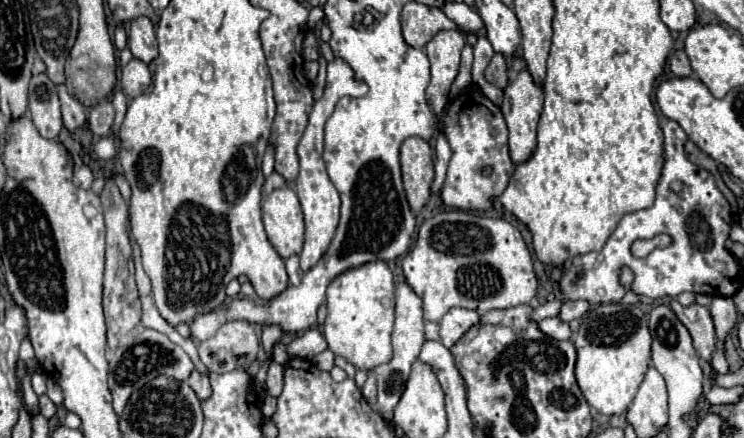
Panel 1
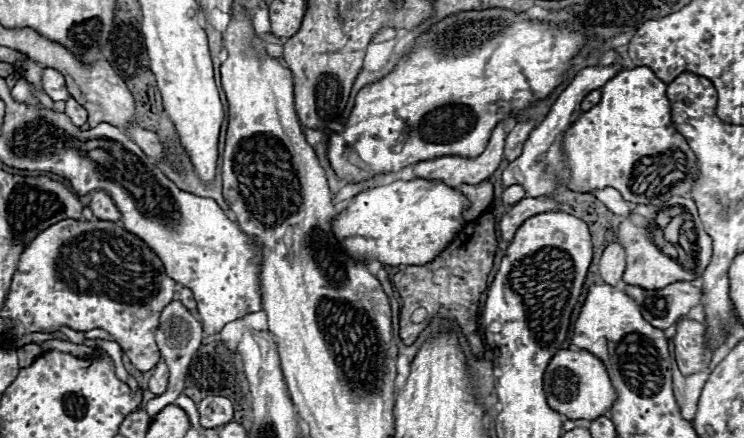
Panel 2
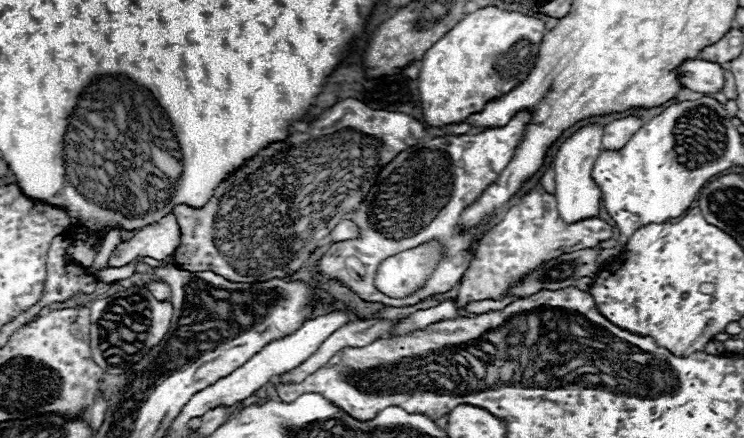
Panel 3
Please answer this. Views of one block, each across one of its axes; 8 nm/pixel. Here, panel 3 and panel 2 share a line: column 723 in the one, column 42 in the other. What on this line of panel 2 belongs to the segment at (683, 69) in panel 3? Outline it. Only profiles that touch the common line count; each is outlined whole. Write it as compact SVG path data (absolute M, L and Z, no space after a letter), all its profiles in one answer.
M44 68L44 72L42 72L42 88L44 88L44 92L46 92L54 102L58 102L58 100L68 100L68 98L70 98L70 94L68 94L68 90L66 90L66 86L64 86L62 74L60 74L58 70L54 70L54 68Z

